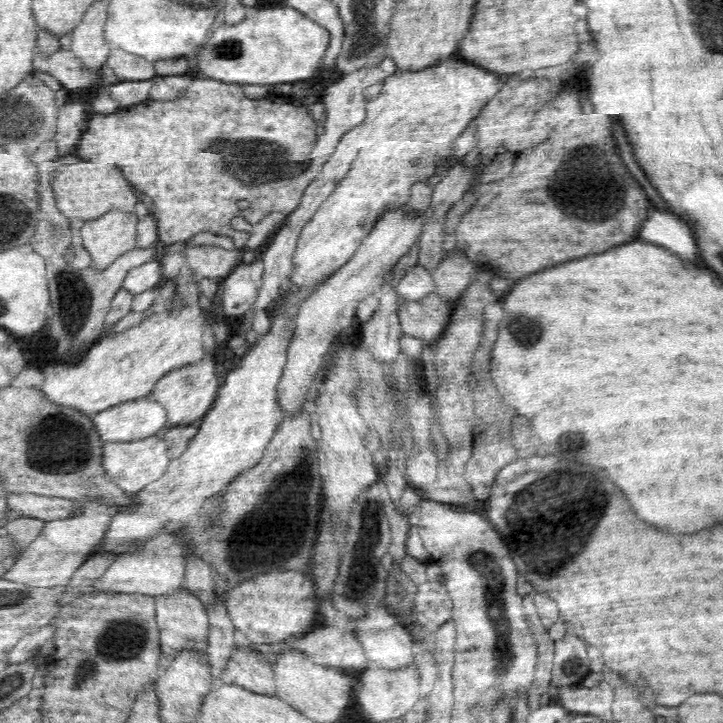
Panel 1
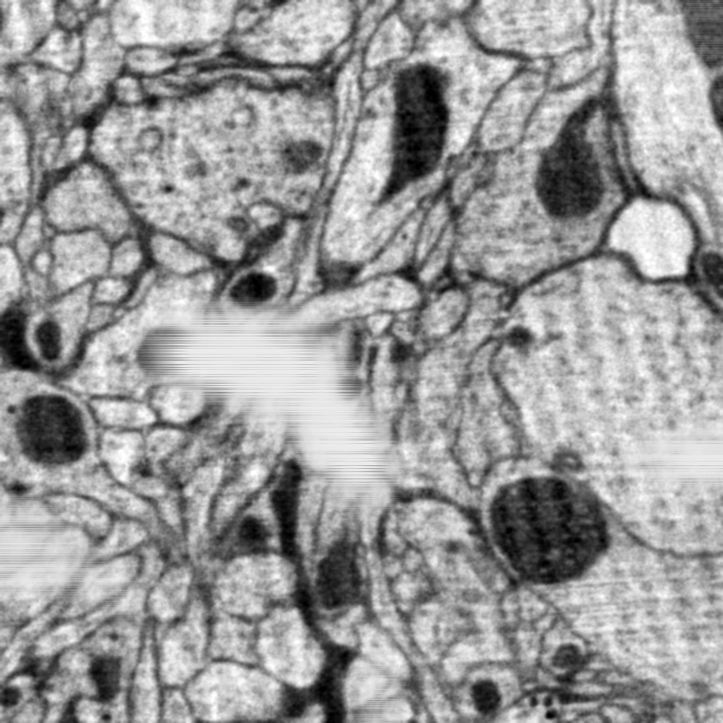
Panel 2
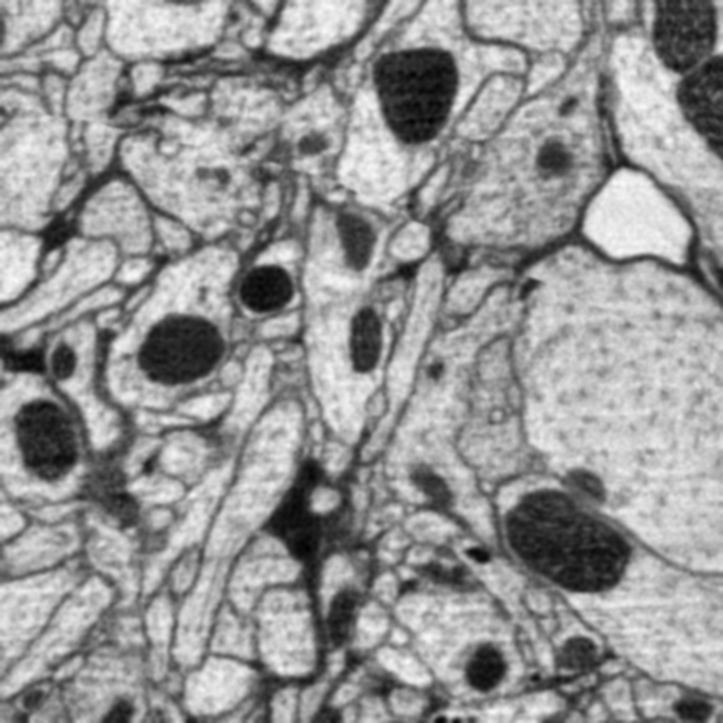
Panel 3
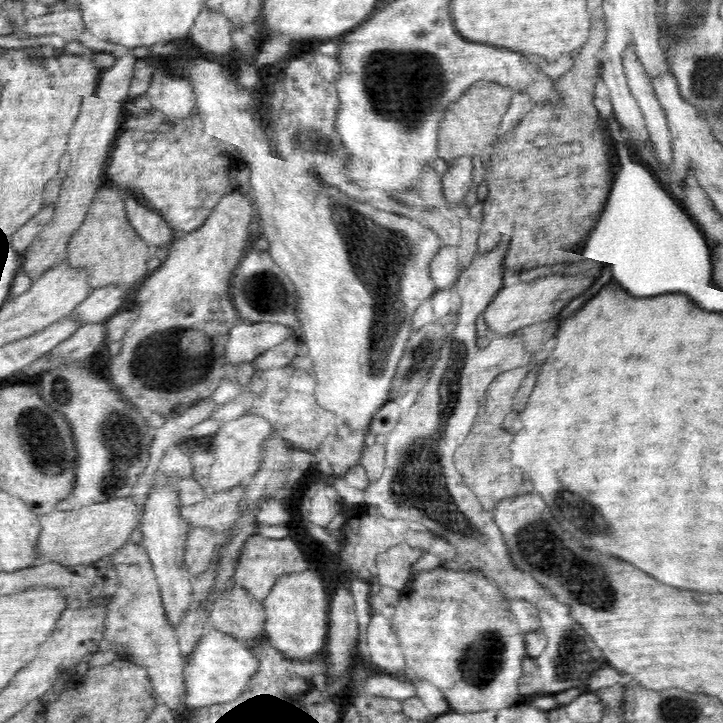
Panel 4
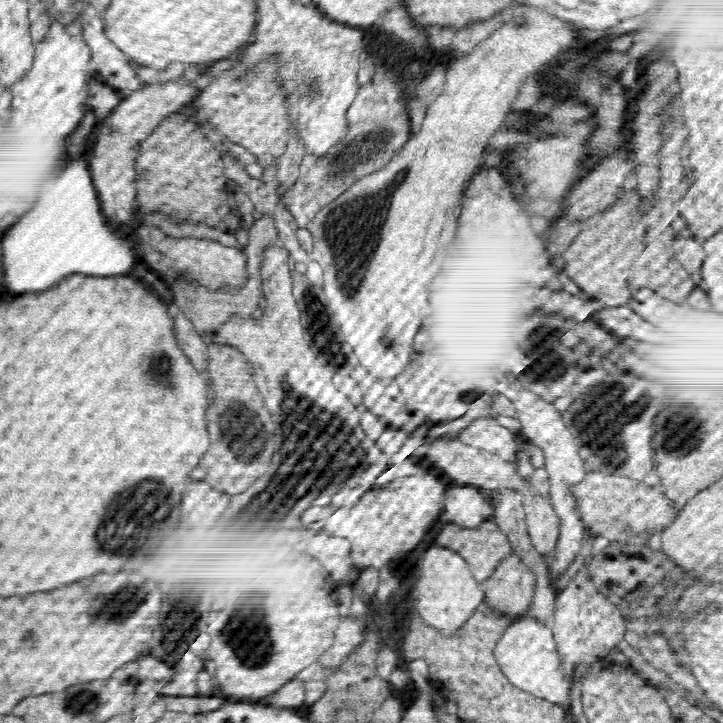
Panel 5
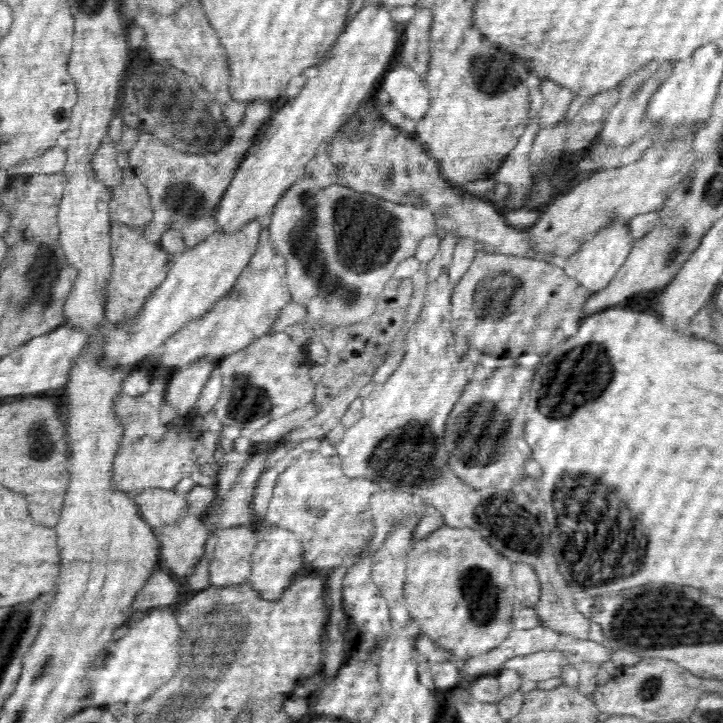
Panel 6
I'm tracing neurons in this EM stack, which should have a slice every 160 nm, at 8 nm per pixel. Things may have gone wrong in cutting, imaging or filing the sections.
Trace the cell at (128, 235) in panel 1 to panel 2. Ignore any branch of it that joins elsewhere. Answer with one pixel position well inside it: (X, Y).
(83, 256)

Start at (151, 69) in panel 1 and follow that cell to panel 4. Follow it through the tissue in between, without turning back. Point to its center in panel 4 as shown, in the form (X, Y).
(113, 89)

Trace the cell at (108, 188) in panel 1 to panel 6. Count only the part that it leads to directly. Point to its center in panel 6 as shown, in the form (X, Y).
(138, 267)

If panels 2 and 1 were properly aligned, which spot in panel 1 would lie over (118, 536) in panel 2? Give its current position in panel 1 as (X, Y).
(131, 538)

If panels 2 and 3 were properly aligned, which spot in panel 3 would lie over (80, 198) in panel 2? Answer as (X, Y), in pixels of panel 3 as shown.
(103, 199)

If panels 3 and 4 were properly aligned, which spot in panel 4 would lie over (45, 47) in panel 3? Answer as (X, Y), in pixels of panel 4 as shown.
(28, 29)

